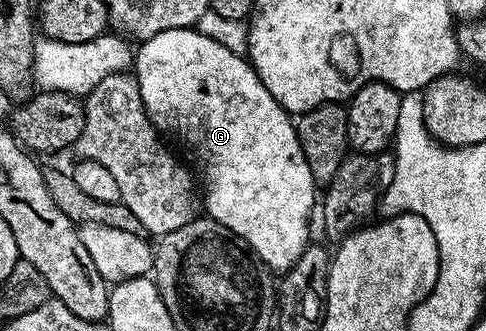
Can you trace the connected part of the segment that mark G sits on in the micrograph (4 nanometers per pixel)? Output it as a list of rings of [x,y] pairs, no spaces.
[[[173,28],[165,32],[157,32],[157,36],[142,39],[138,46],[139,51],[136,54],[134,51],[133,54],[133,73],[141,88],[141,100],[145,104],[149,120],[155,125],[156,130],[165,132],[165,134],[167,130],[168,139],[176,138],[183,146],[195,146],[195,158],[199,161],[200,175],[198,174],[198,177],[201,182],[201,177],[203,177],[203,182],[207,185],[207,194],[205,190],[206,213],[214,222],[225,224],[225,228],[237,232],[237,236],[241,236],[241,240],[250,244],[253,252],[257,252],[257,256],[261,256],[261,260],[266,266],[270,266],[272,271],[286,272],[290,266],[297,264],[301,252],[309,244],[310,238],[307,237],[311,234],[311,209],[314,206],[316,209],[317,206],[317,184],[309,172],[309,164],[305,164],[305,152],[299,143],[292,115],[283,110],[281,104],[277,104],[277,100],[273,100],[273,96],[269,96],[269,88],[265,88],[265,84],[261,84],[257,72],[244,55],[229,52],[229,48],[217,44],[217,40],[209,40],[209,36],[205,36],[198,28],[185,30]]]

